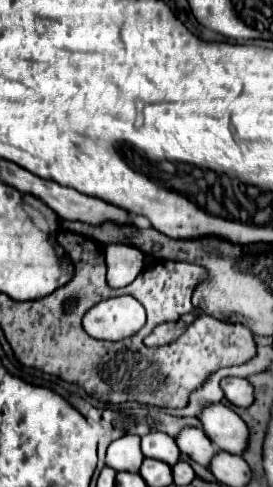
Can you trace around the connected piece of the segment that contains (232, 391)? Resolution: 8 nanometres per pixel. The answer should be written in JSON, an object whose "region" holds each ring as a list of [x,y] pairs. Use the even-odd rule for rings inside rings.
{"region":[[[228,377],[222,381],[222,389],[226,393],[226,399],[236,407],[250,407],[254,403],[254,387],[248,379]]]}

